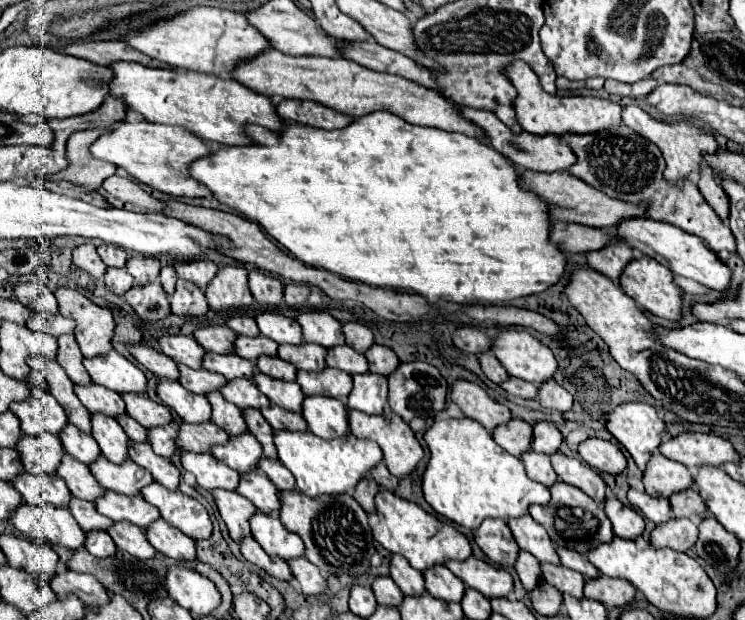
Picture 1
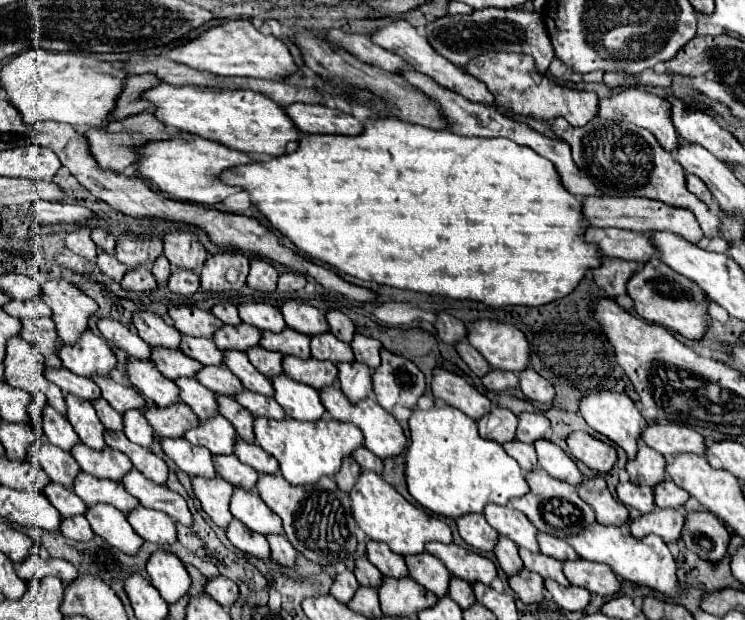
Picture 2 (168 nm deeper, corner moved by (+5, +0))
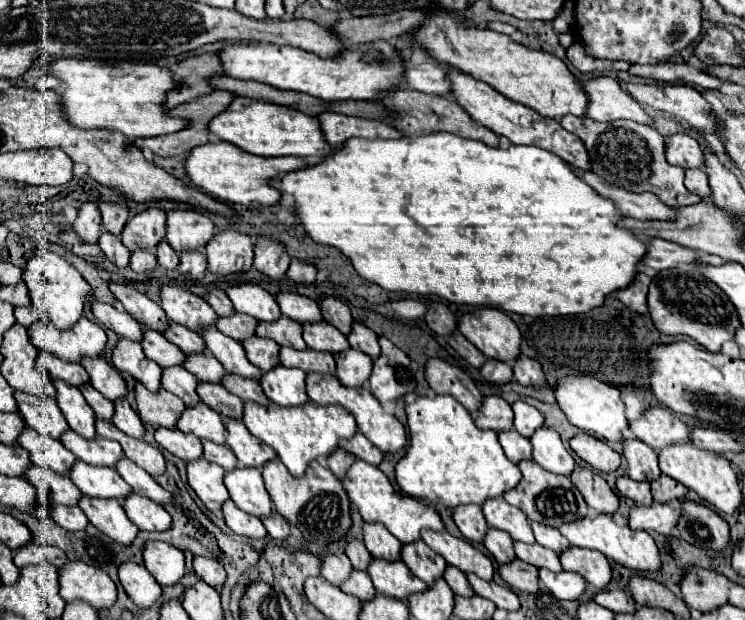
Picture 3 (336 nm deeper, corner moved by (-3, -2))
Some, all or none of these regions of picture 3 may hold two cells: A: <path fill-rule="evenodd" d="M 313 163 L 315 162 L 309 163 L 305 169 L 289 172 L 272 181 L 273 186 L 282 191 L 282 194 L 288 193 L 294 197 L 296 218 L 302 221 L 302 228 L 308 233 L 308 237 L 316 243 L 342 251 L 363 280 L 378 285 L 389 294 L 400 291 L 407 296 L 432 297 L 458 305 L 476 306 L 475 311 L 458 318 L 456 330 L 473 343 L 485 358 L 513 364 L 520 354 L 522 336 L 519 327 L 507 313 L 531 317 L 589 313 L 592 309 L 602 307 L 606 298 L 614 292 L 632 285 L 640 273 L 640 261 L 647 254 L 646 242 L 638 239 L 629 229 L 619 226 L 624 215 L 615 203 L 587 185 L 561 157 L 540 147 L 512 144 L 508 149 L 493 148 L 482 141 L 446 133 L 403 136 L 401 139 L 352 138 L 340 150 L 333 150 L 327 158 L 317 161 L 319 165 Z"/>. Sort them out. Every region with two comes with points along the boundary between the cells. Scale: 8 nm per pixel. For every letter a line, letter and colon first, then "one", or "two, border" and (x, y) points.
A: two, border (477, 307), (480, 305), (493, 306), (506, 314)

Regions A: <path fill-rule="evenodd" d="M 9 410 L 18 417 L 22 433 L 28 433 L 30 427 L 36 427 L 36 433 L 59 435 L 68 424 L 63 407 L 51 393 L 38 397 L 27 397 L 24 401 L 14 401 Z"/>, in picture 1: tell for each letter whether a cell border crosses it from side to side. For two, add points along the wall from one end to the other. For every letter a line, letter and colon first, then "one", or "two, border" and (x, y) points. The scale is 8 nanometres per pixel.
A: one

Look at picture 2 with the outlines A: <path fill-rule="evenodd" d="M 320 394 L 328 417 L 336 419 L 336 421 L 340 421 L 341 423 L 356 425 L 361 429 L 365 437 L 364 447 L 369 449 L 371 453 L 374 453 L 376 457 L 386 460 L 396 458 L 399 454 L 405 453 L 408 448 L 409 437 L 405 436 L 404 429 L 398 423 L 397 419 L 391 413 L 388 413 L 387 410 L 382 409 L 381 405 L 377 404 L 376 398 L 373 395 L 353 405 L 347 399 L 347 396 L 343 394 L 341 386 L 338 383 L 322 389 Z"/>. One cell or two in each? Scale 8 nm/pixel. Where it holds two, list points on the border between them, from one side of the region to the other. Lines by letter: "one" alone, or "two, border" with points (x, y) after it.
A: one

